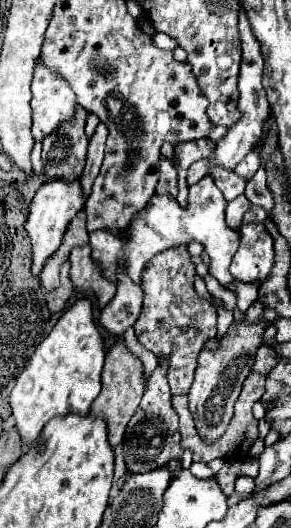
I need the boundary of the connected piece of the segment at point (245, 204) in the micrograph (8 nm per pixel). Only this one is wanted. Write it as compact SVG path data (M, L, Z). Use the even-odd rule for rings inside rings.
M239 196L237 200L231 200L227 204L227 210L225 210L225 218L227 218L227 224L233 228L233 226L239 226L241 224L241 218L243 214L251 208L251 202L245 198L245 196Z

